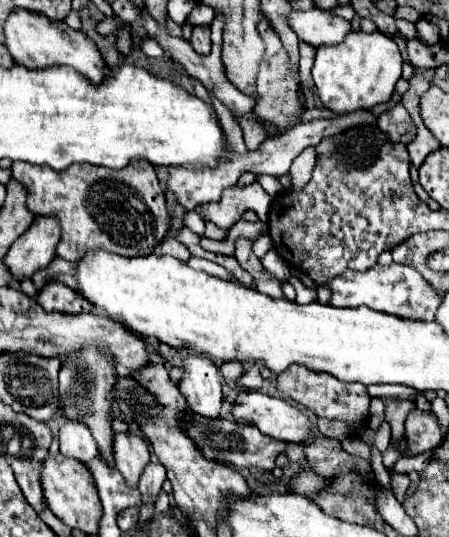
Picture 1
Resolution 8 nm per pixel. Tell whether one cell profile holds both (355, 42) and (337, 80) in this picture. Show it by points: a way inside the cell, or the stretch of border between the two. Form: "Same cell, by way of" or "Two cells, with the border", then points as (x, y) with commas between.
Same cell, by way of (353, 58), (339, 68)

